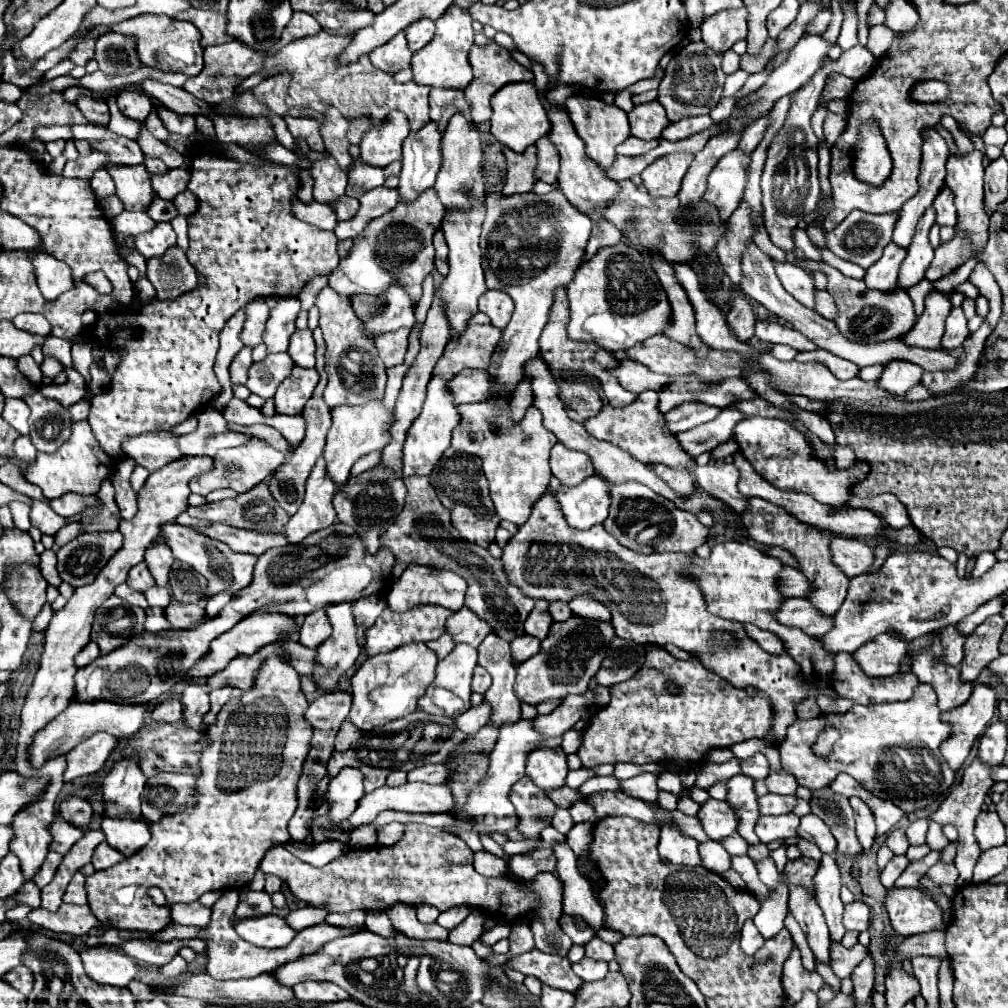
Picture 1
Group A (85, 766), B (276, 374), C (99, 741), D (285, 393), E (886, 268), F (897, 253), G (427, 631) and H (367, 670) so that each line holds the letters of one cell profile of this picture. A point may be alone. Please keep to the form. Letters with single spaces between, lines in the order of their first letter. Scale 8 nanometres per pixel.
A C
B
D
E F
G
H

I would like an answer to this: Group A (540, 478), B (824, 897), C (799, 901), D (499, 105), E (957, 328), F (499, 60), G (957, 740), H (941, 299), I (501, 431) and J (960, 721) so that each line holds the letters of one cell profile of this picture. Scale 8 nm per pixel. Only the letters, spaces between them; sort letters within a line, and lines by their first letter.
A I
B
C
D
E
F
G J
H

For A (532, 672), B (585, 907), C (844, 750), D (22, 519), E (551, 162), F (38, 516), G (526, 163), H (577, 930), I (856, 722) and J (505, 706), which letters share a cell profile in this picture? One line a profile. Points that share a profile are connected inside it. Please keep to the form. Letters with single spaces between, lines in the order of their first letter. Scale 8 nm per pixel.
A
B
C I
D
E
F
G
H
J

